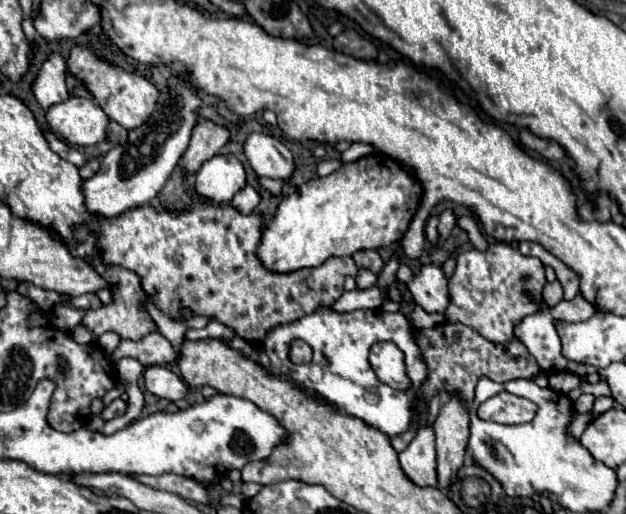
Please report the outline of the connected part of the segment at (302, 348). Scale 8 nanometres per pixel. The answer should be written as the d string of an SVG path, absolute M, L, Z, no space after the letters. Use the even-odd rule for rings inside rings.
M295 341L295 343L291 345L291 359L293 359L295 363L309 363L309 359L311 359L311 349L309 349L303 341Z

